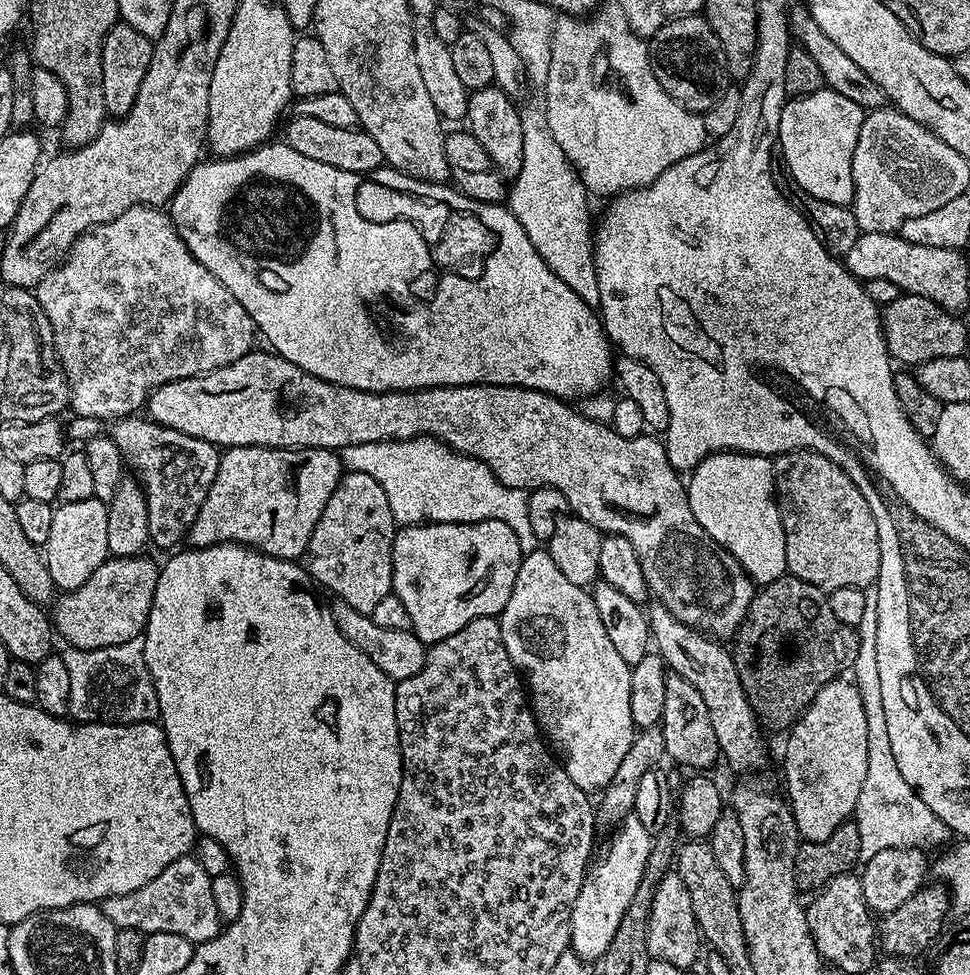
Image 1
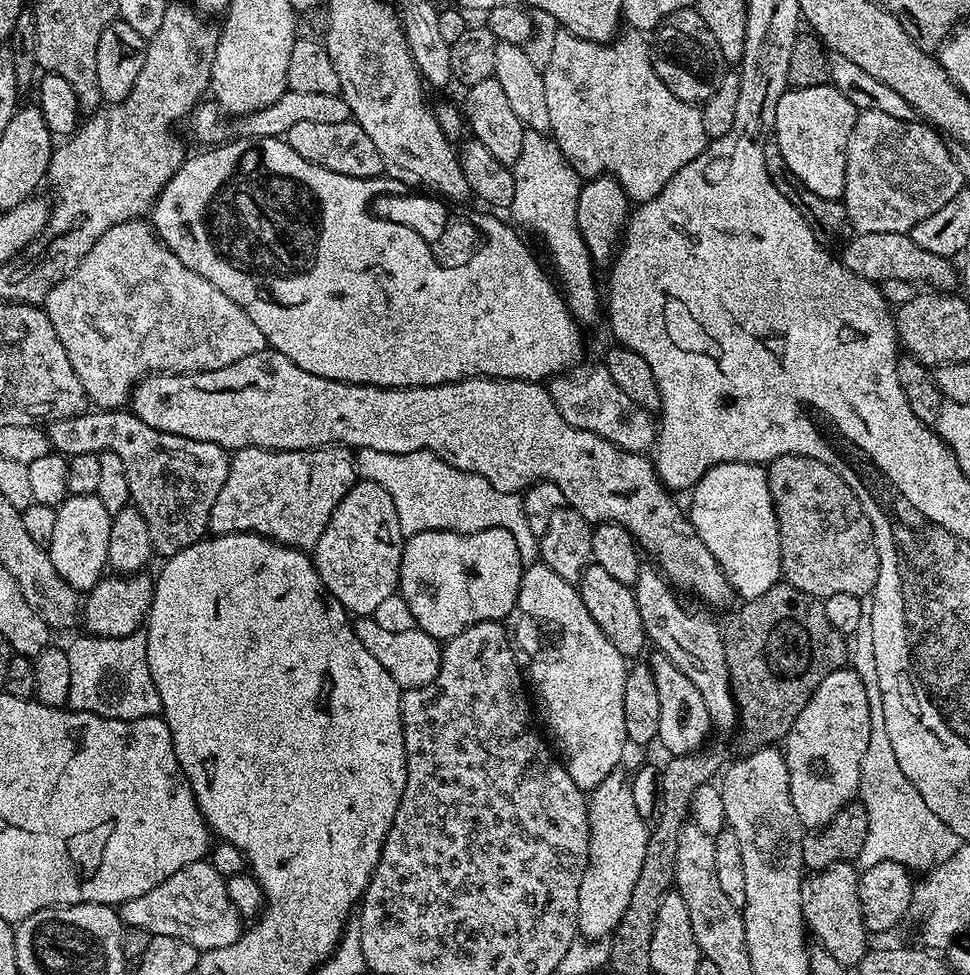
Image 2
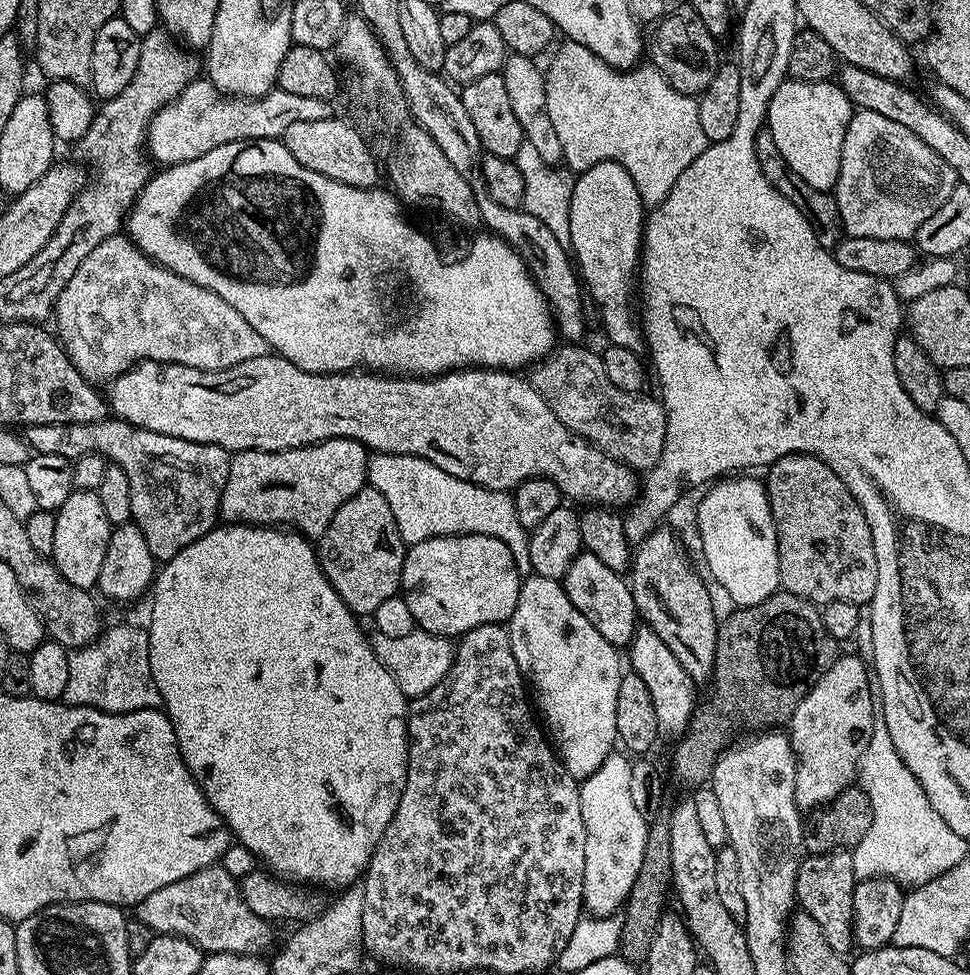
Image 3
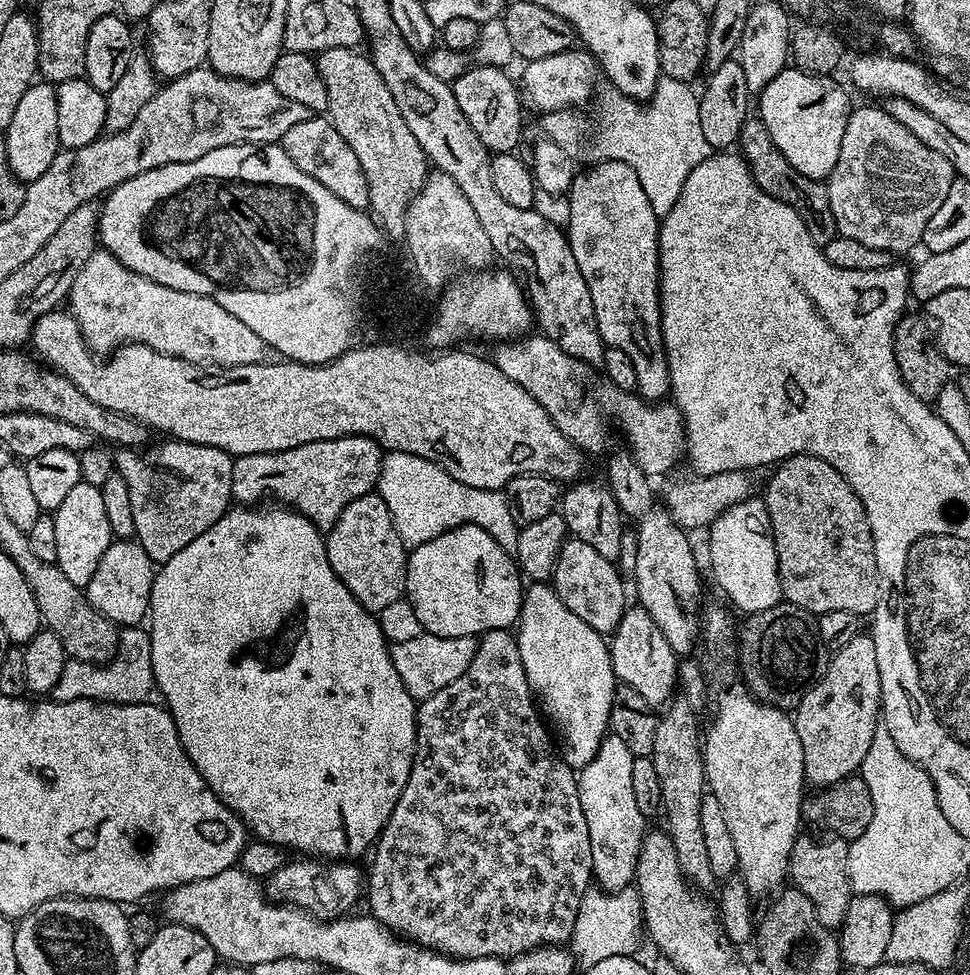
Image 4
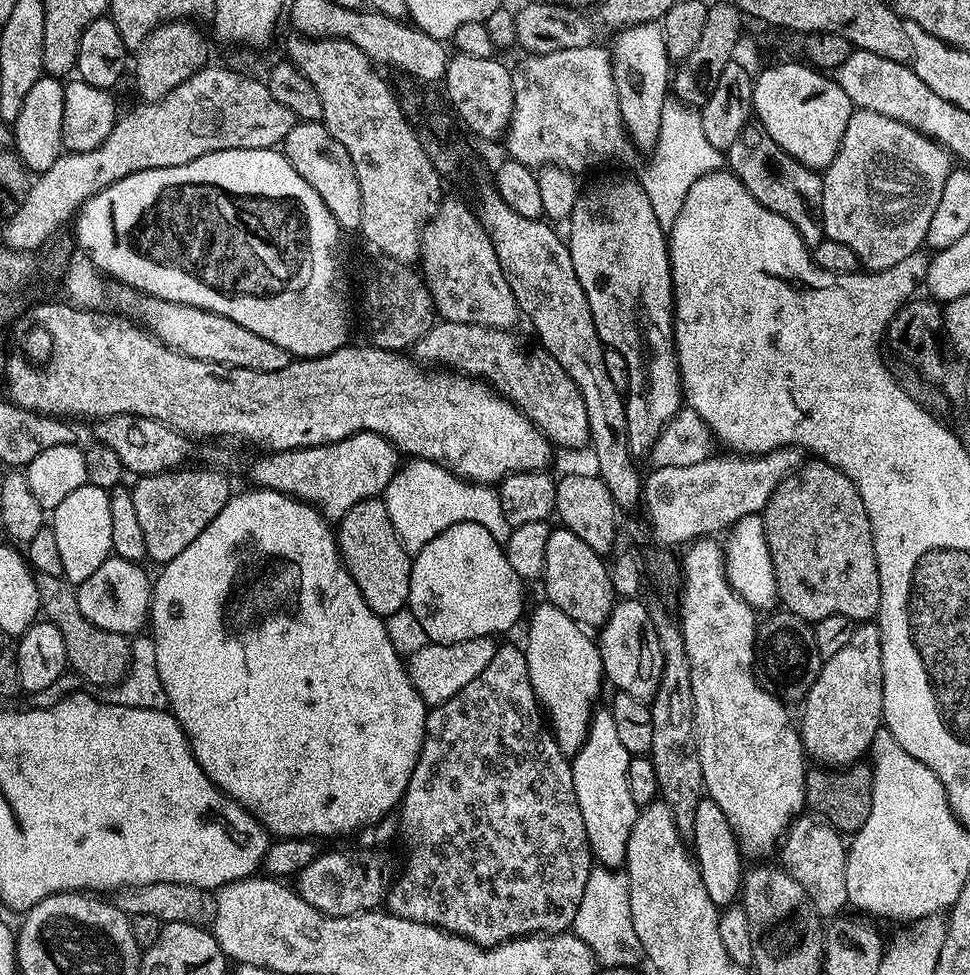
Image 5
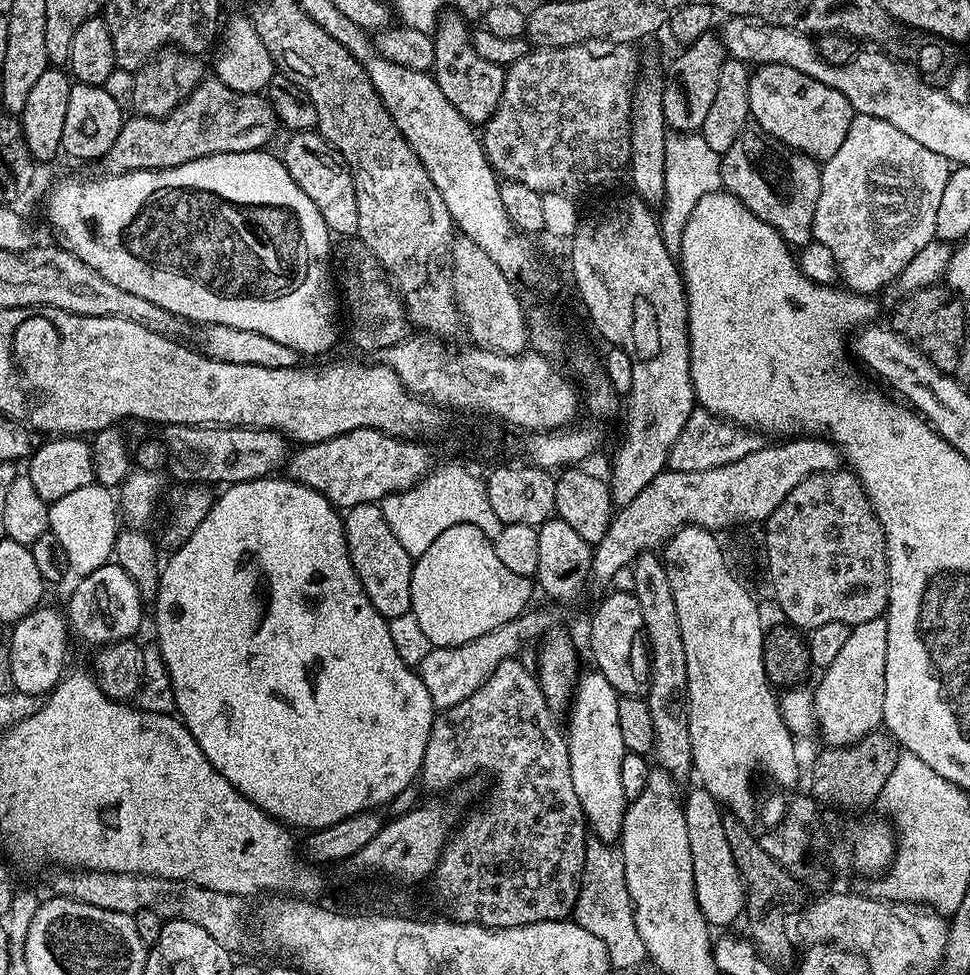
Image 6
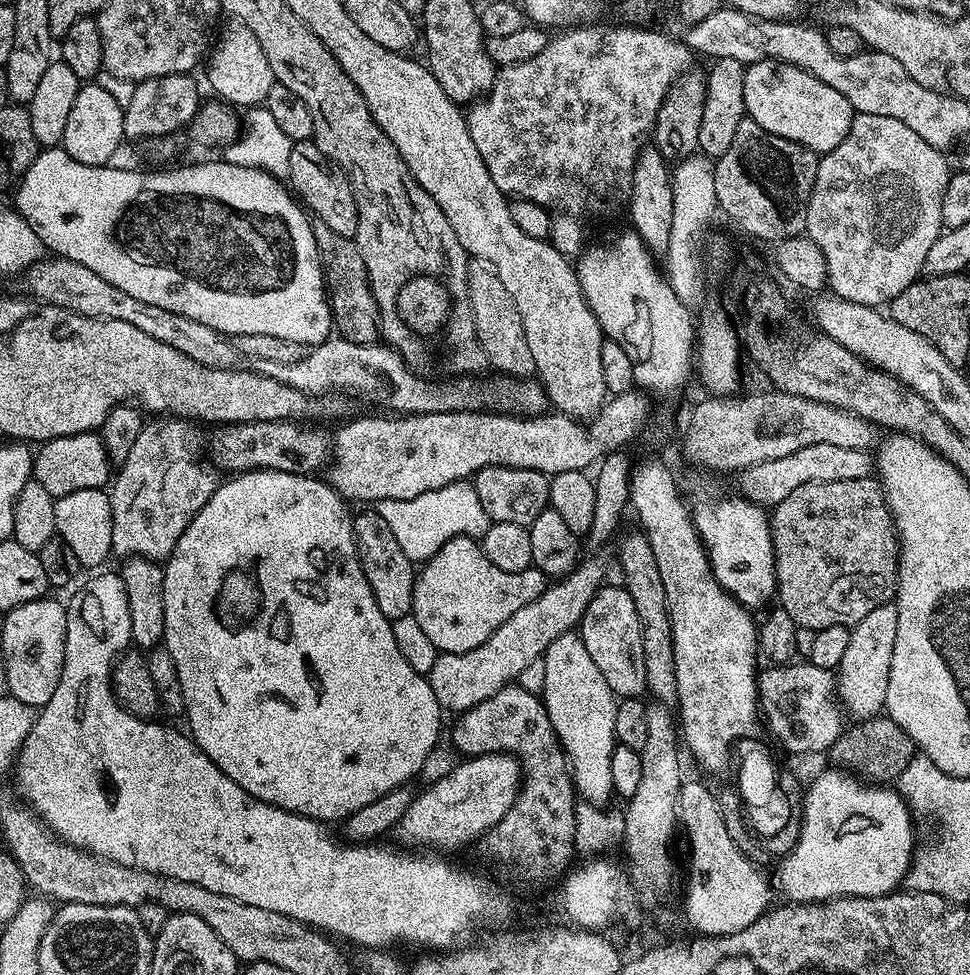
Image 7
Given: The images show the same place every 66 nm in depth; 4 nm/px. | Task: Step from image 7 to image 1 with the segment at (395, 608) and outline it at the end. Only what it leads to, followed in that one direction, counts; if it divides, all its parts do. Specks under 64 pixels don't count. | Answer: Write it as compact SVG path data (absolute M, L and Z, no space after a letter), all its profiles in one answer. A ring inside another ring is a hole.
M349 471L341 477L339 487L328 499L326 510L322 512L318 526L314 528L306 553L307 571L319 587L321 584L322 587L329 588L337 596L337 601L370 614L374 606L378 606L378 602L382 602L382 598L392 592L392 547L397 531L398 525L390 510L390 498L386 496L386 490L382 490L382 486L378 486L378 482L370 478L370 474Z

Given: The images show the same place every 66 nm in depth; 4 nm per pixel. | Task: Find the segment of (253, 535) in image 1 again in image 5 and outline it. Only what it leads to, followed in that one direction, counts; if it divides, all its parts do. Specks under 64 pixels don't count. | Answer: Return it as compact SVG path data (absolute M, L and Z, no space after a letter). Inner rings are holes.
M356 432L333 444L313 448L291 448L285 452L260 454L248 476L257 488L278 490L287 496L305 500L320 509L329 522L339 522L350 506L379 497L398 467L398 450L386 438L373 432Z

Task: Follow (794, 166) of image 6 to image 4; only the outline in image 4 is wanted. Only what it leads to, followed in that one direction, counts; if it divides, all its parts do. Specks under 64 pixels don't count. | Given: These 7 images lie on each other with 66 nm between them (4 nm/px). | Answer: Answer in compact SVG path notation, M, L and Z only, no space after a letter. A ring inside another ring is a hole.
M758 118L745 120L738 141L739 155L743 156L752 172L754 182L758 182L760 189L790 206L806 222L806 230L810 230L810 238L818 245L825 245L838 235L834 222L834 210L830 210L830 194L824 180L806 178L806 174L798 174L790 162L786 162L786 154L774 146L774 138L770 138L770 130Z

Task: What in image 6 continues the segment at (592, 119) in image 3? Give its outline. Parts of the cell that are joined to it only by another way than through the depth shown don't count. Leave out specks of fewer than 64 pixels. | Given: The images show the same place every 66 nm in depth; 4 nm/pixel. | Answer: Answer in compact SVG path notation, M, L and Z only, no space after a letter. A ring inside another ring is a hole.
M677 132L669 135L666 142L666 190L664 203L658 212L662 242L666 242L666 250L679 253L682 246L682 234L686 230L686 222L690 222L690 214L694 214L694 206L706 198L706 194L717 191L720 182L721 153L710 150L706 138L694 132Z

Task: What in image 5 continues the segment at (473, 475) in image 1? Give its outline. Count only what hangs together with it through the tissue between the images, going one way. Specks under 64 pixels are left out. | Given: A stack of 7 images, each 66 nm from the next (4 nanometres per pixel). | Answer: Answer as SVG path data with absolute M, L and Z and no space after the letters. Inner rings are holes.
M412 458L407 462L397 467L383 490L382 499L386 514L390 514L390 522L409 554L420 552L442 530L462 522L478 522L495 543L503 545L510 538L514 526L502 514L500 493L495 487L465 480L433 460Z

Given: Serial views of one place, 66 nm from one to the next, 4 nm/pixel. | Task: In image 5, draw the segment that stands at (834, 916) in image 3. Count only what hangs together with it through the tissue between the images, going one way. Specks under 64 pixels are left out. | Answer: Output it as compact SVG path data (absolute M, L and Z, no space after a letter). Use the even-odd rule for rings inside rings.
M808 810L797 815L784 833L782 847L778 852L779 856L781 860L779 863L784 871L792 875L794 882L798 882L798 886L802 886L802 890L806 890L813 908L816 909L817 917L832 916L835 912L846 908L848 904L848 895L846 894L848 848L846 840L819 813Z

